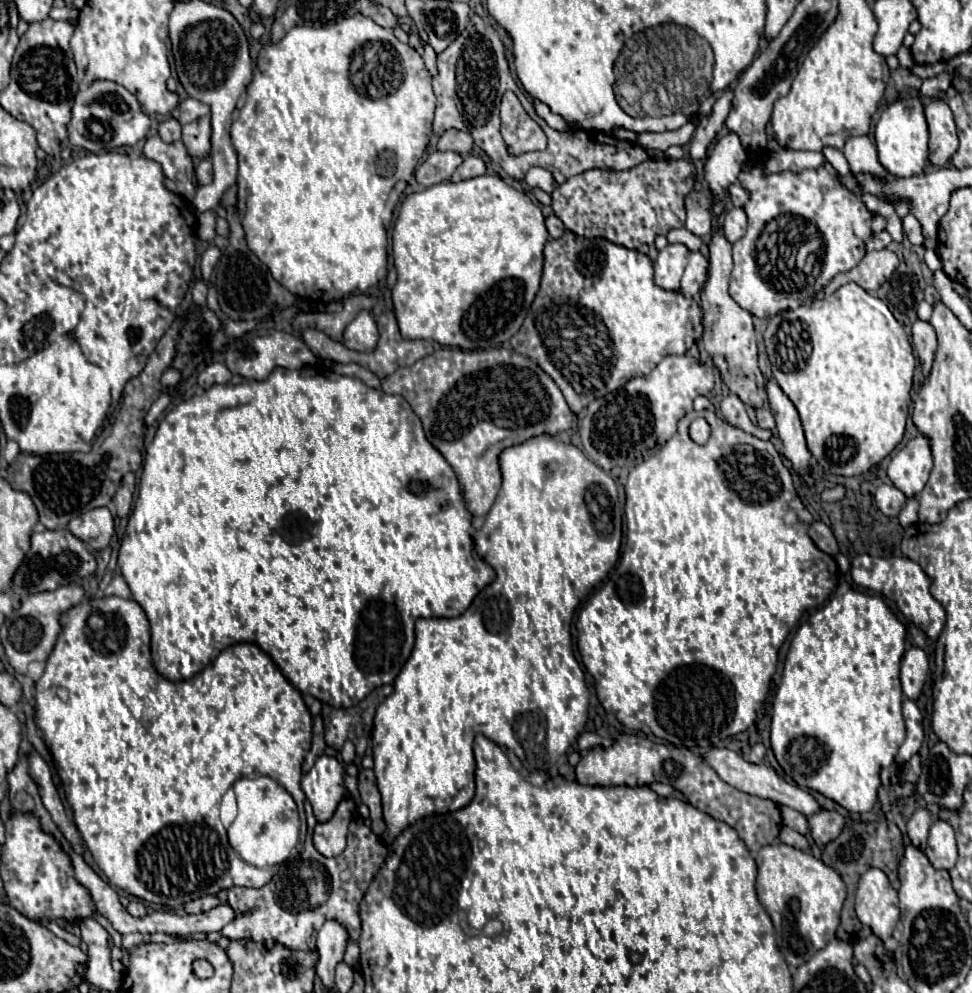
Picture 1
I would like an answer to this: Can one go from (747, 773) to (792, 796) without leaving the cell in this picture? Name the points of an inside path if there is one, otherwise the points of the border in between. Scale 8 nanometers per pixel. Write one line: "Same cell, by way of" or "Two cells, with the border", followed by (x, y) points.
Same cell, by way of (775, 784)

